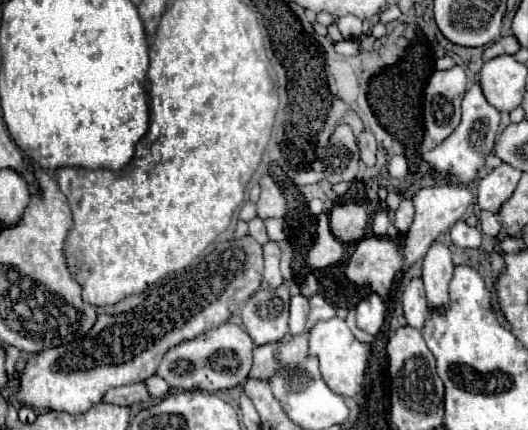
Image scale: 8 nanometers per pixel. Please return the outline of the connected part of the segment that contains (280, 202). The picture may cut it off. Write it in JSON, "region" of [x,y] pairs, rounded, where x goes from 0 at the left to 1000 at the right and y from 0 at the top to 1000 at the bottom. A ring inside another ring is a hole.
{"region":[[[500,407],[492,416],[492,463],[485,472],[489,481],[489,505],[508,509],[508,505],[538,505],[542,495],[542,463],[530,449],[527,430],[511,407]]]}

